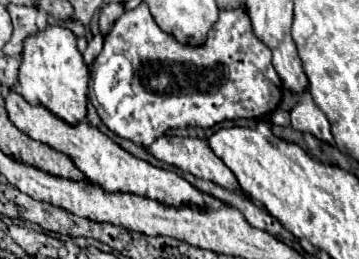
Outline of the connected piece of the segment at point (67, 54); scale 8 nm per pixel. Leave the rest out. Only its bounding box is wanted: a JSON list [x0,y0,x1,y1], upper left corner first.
[19,26,89,124]

